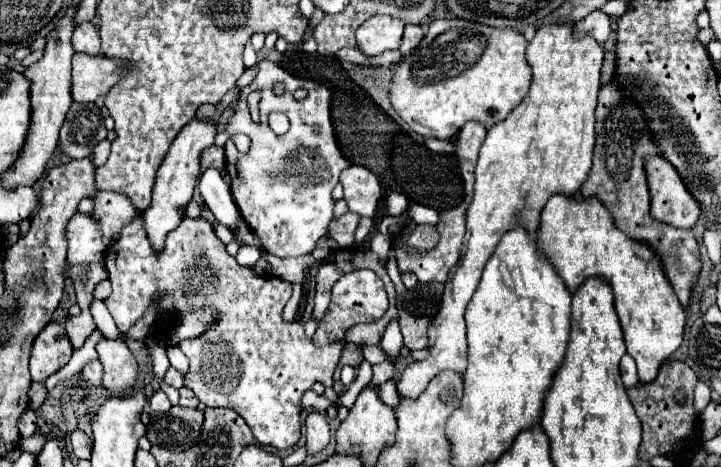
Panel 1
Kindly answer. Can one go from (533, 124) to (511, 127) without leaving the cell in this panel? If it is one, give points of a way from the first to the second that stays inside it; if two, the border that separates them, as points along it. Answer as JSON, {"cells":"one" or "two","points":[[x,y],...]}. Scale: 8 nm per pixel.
{"cells":"one","points":[[522,132]]}

